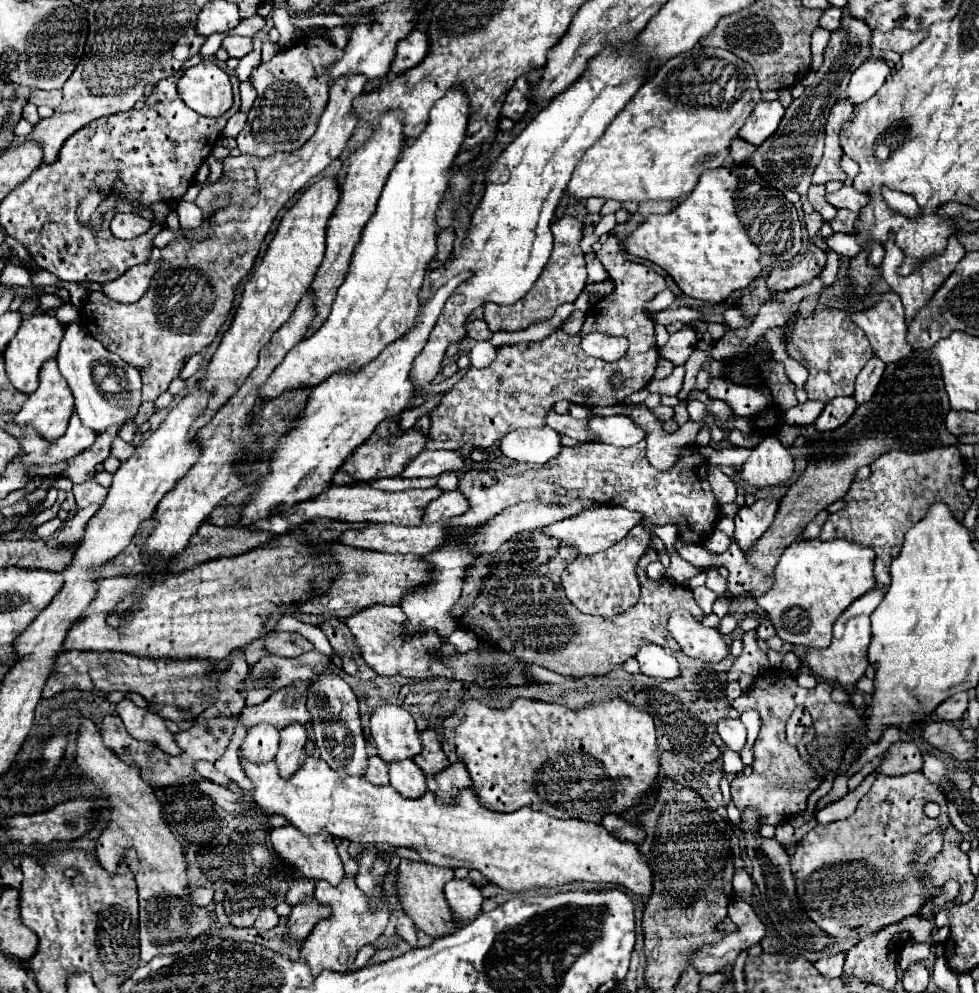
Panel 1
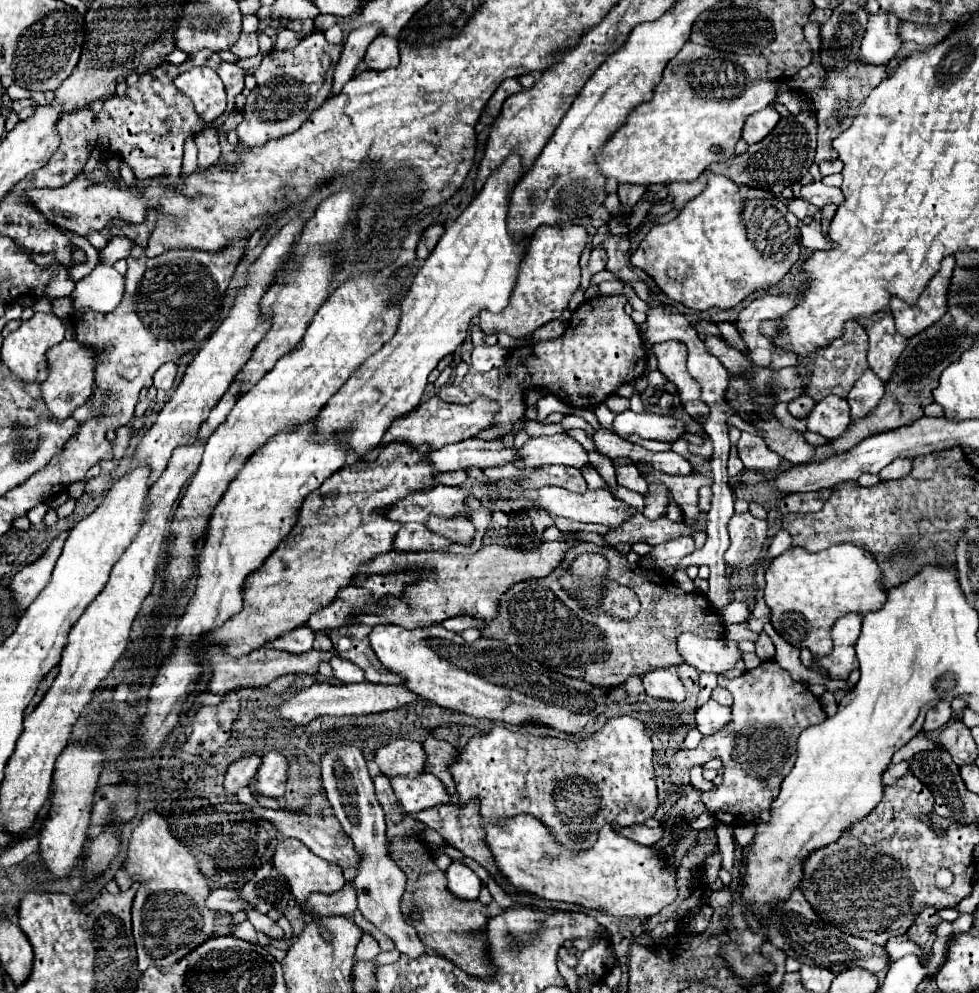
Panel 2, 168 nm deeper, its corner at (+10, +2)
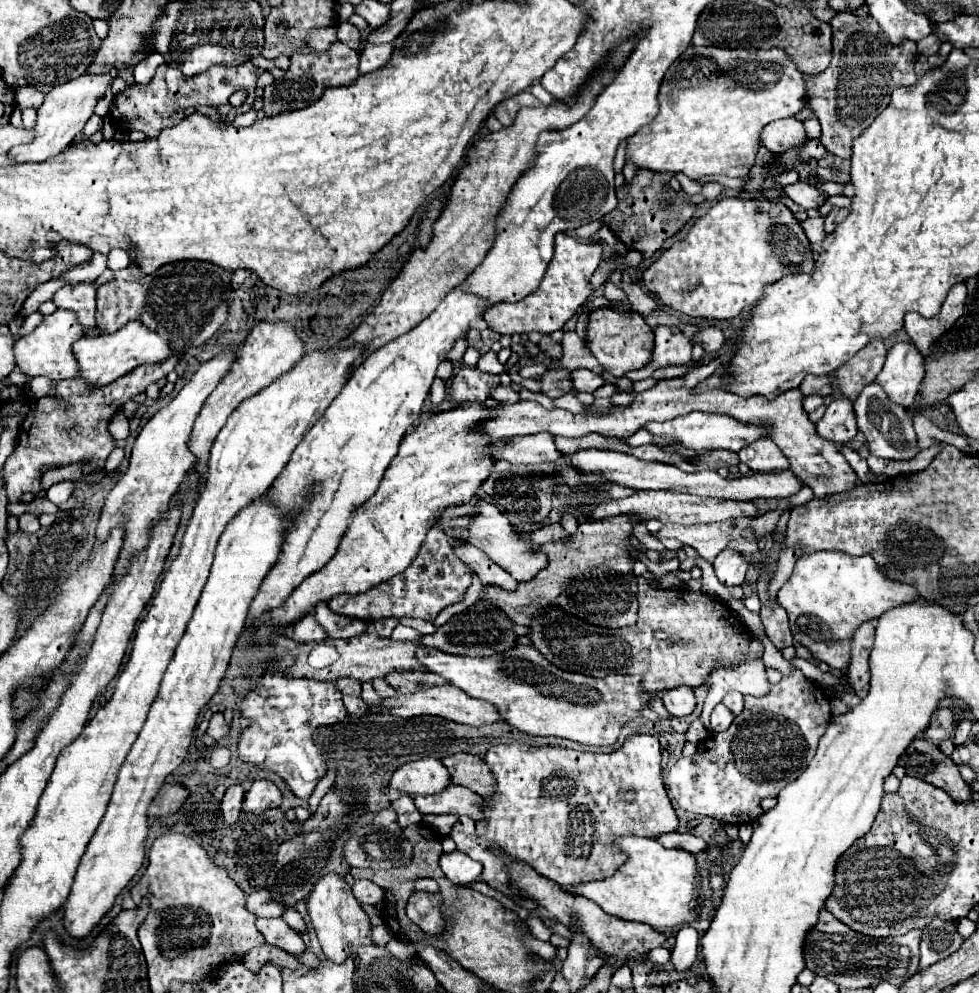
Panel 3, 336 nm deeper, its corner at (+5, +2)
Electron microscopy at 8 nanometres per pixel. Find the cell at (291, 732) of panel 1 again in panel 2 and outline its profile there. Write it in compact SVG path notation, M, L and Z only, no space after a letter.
M270 751L262 757L262 763L256 771L256 789L254 793L262 797L276 797L280 799L284 795L286 787L286 775L288 775L288 761L282 753Z

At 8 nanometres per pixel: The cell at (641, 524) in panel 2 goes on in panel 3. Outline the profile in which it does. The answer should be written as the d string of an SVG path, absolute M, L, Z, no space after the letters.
M735 517L719 523L693 525L667 523L661 531L653 533L655 539L679 539L683 545L691 545L705 561L713 563L715 557L727 547L733 545L745 555L749 563L761 563L759 547L755 543L743 541L741 531L749 525L749 517Z

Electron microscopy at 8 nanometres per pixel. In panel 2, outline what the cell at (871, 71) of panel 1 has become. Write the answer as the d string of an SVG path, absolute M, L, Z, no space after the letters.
M892 13L870 15L860 49L862 61L872 65L886 65L890 59L894 59L904 43L898 35L900 25L902 21Z

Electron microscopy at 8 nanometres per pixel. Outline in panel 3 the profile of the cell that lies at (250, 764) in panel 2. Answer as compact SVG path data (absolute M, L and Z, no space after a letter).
M241 783L231 785L225 791L225 797L221 801L221 811L223 811L223 819L225 819L227 825L231 825L231 823L237 821L241 805L243 805L243 797L245 797L245 787Z

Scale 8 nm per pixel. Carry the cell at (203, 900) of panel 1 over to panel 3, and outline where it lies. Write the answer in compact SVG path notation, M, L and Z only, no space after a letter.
M261 889L261 891L247 895L247 909L255 913L257 917L281 917L285 907L273 901L265 889Z

